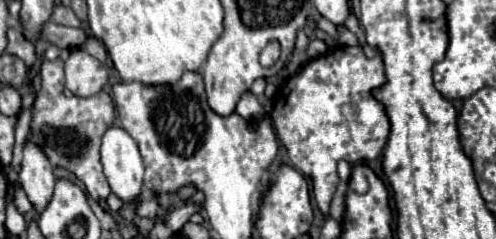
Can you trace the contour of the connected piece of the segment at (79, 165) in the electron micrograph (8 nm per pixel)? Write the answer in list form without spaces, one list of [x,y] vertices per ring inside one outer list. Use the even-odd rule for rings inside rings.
[[[42,61],[42,89],[34,101],[32,111],[32,141],[44,149],[52,165],[60,165],[72,171],[88,189],[88,195],[106,199],[110,195],[110,185],[102,173],[100,163],[100,139],[102,133],[114,123],[114,105],[106,91],[92,97],[64,97],[62,95],[62,61]]]

